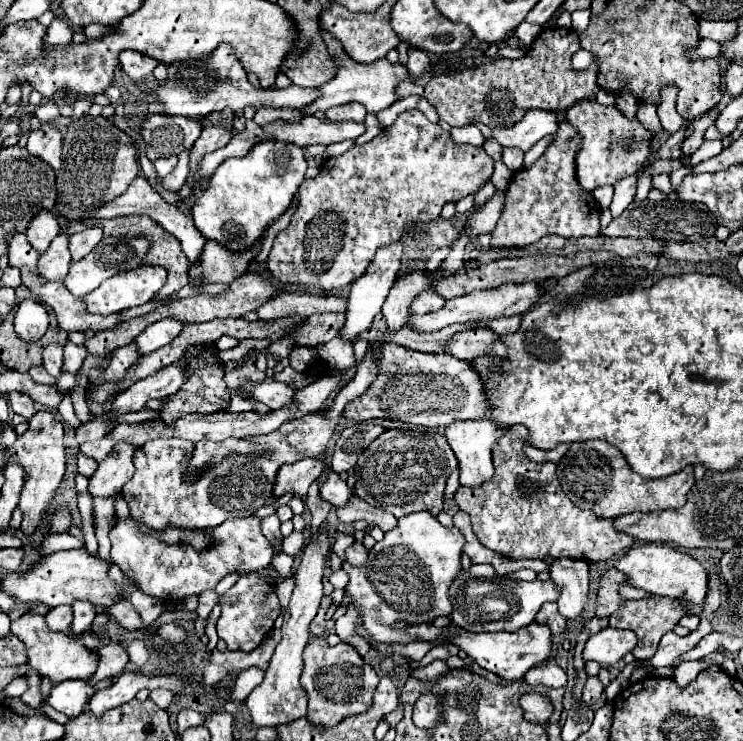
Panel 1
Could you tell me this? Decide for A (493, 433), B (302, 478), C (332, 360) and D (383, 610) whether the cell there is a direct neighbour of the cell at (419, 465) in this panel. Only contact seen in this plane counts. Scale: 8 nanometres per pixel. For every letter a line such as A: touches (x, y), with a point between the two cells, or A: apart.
A: touches (451, 448)
B: apart
C: apart
D: touches (417, 511)

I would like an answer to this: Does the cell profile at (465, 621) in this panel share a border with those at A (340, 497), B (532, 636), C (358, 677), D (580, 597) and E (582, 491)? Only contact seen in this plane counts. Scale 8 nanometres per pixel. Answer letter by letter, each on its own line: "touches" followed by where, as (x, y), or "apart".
A: apart
B: touches (492, 631)
C: apart
D: touches (555, 587)
E: apart

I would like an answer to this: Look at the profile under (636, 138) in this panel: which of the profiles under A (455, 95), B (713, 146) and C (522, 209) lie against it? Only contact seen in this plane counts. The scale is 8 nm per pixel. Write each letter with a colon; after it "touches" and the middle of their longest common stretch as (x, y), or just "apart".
A: touches (580, 101)
B: apart
C: touches (576, 154)

